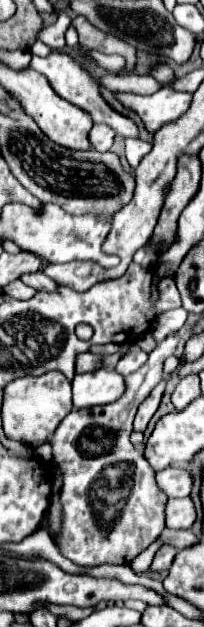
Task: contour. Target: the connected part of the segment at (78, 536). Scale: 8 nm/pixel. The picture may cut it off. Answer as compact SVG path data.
M178 332L168 334L150 354L148 362L126 376L126 392L118 402L74 408L52 436L52 454L64 474L60 492L64 524L58 548L64 558L78 566L130 564L166 528L164 506L168 496L156 486L156 472L144 454L136 452L130 434L140 402L162 380L162 364L168 356L174 356L178 340Z

